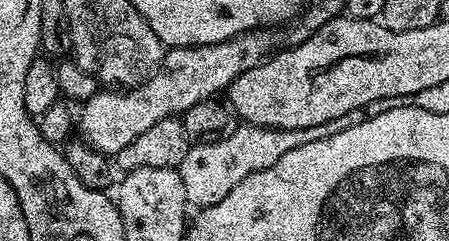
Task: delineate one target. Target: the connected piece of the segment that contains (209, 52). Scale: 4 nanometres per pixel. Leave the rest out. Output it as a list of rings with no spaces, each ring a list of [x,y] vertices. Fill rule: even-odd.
[[[257,29],[214,45],[165,50],[162,66],[143,83],[131,89],[100,89],[83,100],[84,108],[78,111],[79,138],[95,151],[114,157],[158,121],[183,116],[194,105],[219,96],[219,91],[227,92],[243,71],[254,69],[273,54],[272,34],[271,30]]]

